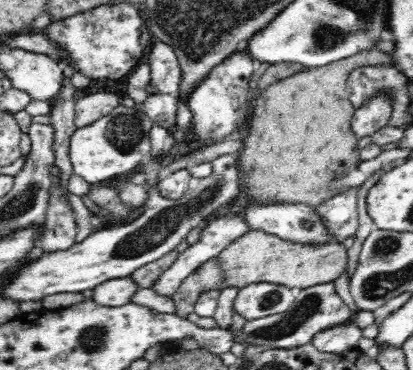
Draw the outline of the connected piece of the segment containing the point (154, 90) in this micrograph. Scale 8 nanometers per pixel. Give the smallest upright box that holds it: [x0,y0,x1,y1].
[146,41,181,97]

